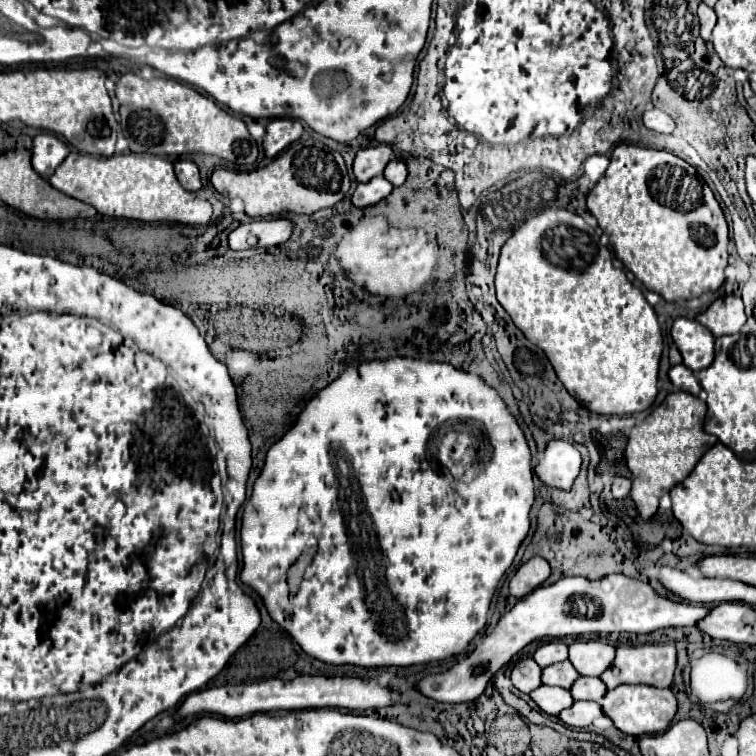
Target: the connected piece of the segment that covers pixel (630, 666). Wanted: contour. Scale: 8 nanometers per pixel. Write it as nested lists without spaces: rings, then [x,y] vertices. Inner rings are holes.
[[[657,643],[657,645],[639,645],[639,647],[617,647],[615,661],[601,675],[601,681],[607,685],[607,689],[615,689],[619,685],[671,687],[675,667],[677,667],[677,649],[675,649],[675,645]]]

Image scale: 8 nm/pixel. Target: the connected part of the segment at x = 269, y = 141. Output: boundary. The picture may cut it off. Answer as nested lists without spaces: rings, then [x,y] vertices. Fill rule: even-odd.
[[[273,119],[267,125],[267,135],[263,139],[263,149],[269,159],[279,155],[289,143],[299,139],[303,125],[295,119]]]

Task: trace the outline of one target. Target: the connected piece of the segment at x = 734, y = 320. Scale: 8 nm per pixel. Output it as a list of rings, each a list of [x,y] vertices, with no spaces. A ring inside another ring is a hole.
[[[727,295],[723,299],[715,299],[707,311],[697,315],[697,321],[705,325],[715,337],[739,333],[745,325],[745,307],[743,299],[735,295]]]

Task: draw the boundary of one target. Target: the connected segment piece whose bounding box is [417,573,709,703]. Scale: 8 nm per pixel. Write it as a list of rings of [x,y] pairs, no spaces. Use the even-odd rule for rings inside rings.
[[[611,573],[603,579],[591,581],[585,577],[565,577],[553,585],[537,587],[525,599],[519,599],[517,605],[505,613],[497,627],[483,639],[483,643],[465,659],[461,659],[455,667],[445,673],[427,675],[417,685],[419,691],[435,701],[443,703],[465,703],[477,699],[493,675],[507,665],[513,655],[517,655],[523,647],[543,637],[577,637],[585,633],[653,633],[665,627],[679,625],[697,625],[703,615],[707,615],[709,607],[693,605],[693,603],[677,603],[663,595],[639,579]],[[583,601],[585,611],[575,605]]]

